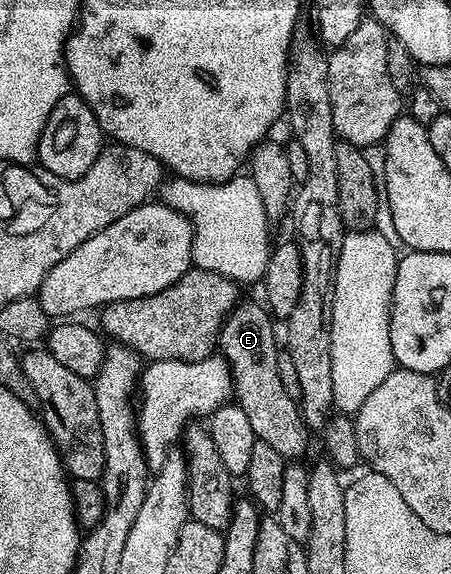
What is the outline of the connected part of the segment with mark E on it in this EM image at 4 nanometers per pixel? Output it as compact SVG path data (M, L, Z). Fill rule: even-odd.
M262 303L259 304L236 304L223 322L217 348L231 367L233 400L245 410L255 439L273 446L284 458L299 458L307 448L309 429L297 411L297 402L285 394L277 374L277 356L281 348L275 345L273 317Z

